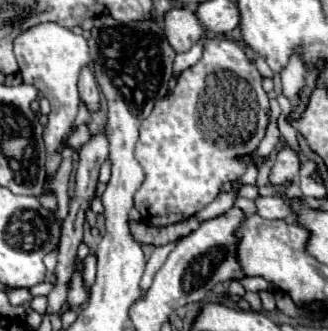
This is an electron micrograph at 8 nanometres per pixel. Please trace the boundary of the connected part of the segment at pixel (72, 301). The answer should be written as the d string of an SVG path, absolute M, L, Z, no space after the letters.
M77 270L75 272L75 276L73 276L73 286L71 286L71 290L69 290L69 300L67 300L67 304L71 306L71 308L79 308L83 302L87 302L89 300L89 294L87 294L87 290L83 288L83 284L81 284L81 270Z

